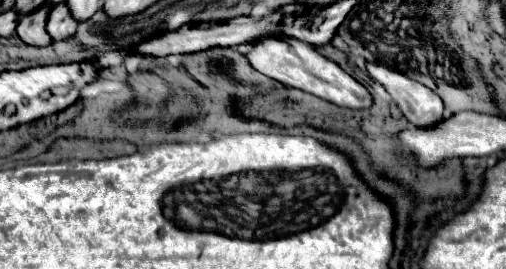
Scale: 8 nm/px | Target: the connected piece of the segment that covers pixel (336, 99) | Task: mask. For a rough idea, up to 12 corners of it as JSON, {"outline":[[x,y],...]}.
{"outline":[[286,35],[244,49],[262,75],[364,109],[372,97],[340,65]]}

